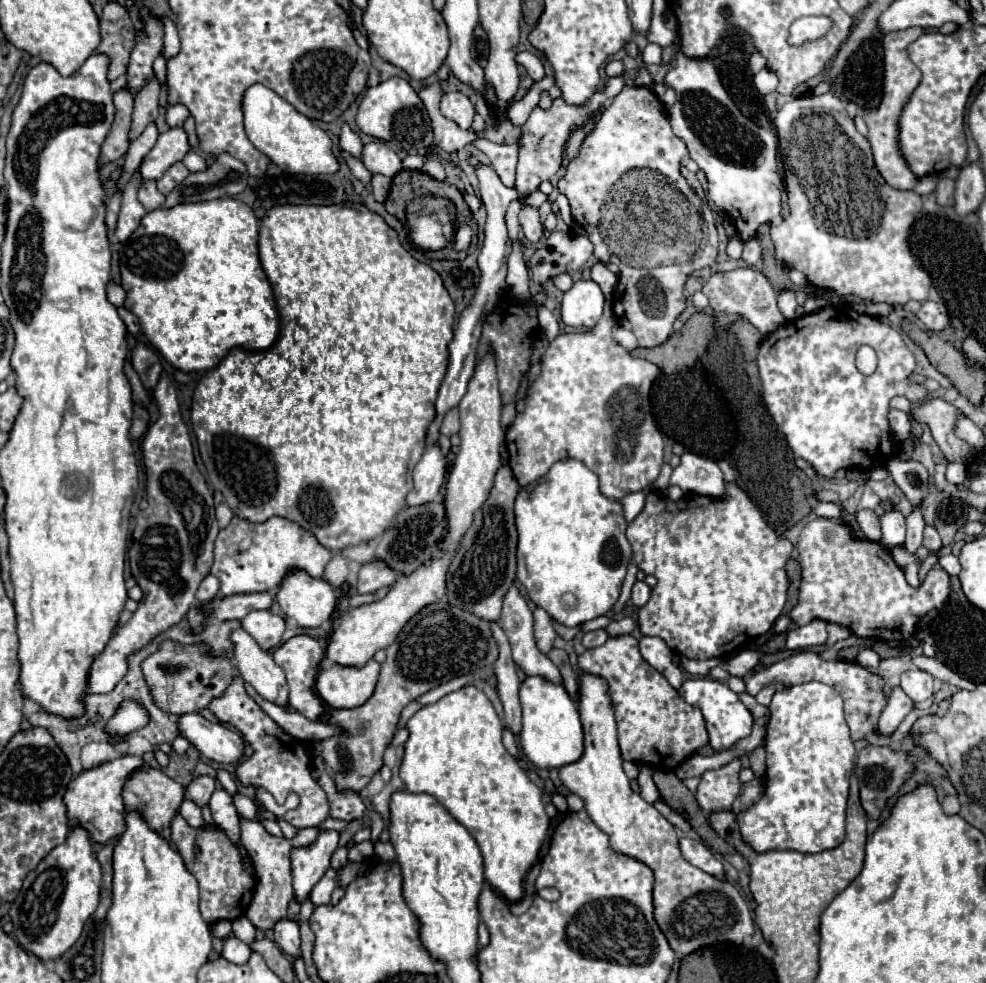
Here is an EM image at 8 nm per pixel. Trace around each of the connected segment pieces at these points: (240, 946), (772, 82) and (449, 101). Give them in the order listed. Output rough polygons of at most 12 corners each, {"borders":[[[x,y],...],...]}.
{"borders":[[[239,938],[223,940],[221,956],[233,964],[245,964],[251,948]],[[763,68],[753,82],[761,94],[777,88],[777,74]],[[447,92],[441,112],[469,130],[475,108],[463,92]]]}

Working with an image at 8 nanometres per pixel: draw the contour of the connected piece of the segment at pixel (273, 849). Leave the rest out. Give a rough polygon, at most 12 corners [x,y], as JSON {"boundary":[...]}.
{"boundary":[[241,818],[241,842],[255,866],[247,918],[273,928],[293,898],[291,852],[319,836],[303,828],[277,838]]}

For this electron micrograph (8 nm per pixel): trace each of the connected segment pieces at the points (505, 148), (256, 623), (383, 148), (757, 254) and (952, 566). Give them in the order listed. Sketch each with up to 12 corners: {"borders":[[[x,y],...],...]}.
{"borders":[[[477,138],[473,146],[487,154],[505,186],[515,184],[515,144]],[[253,610],[241,626],[271,650],[281,644],[285,620]],[[385,142],[365,144],[361,162],[369,172],[393,178],[403,168]],[[757,238],[745,242],[743,260],[749,266],[761,262]],[[953,554],[939,556],[949,576],[959,576],[961,564]]]}

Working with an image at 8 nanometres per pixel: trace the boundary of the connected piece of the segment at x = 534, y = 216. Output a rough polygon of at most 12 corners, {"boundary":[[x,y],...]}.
{"boundary":[[523,206],[521,228],[531,242],[543,234],[537,208]]}

